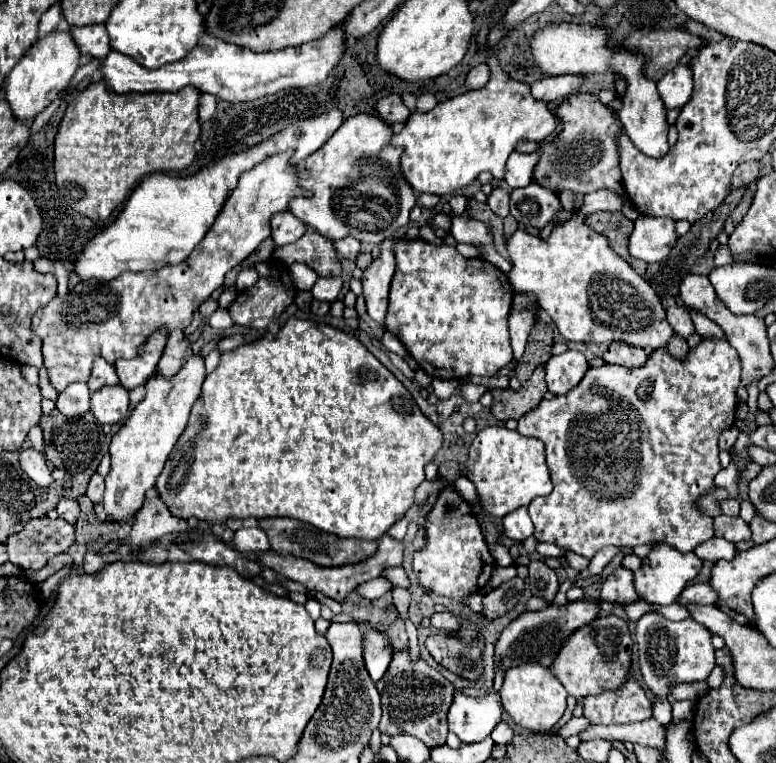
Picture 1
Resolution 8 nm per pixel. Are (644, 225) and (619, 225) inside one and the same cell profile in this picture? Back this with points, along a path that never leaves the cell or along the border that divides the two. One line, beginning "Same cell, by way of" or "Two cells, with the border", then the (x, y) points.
Two cells, with the border (632, 259), (628, 251), (628, 239), (630, 238), (631, 232), (633, 231), (634, 221)

